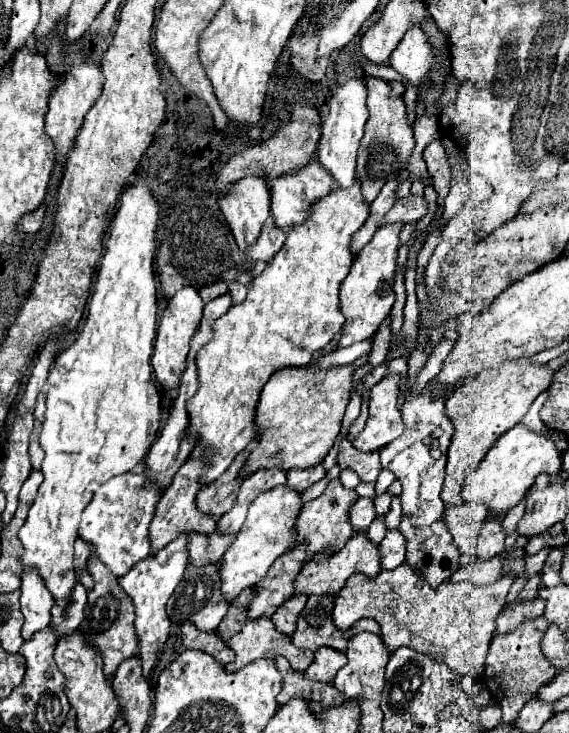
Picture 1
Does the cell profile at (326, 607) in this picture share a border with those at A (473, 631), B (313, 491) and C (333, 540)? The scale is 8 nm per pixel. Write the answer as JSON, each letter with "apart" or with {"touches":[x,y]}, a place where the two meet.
{"A":{"touches":[355,623]},"B":"apart","C":"apart"}

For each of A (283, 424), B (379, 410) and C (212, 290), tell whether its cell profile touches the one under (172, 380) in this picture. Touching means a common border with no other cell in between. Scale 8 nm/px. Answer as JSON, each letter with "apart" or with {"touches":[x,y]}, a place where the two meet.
{"A":"apart","B":"apart","C":{"touches":[200,296]}}

